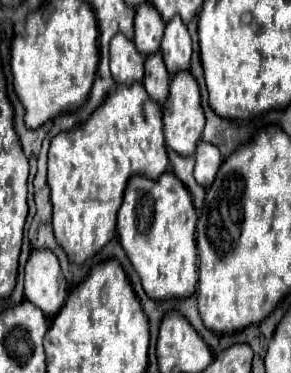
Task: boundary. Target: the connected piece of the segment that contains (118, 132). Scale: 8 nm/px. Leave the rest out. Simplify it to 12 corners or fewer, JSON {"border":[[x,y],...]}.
{"border":[[119,86],[51,140],[53,232],[85,264],[135,174],[167,170],[161,106]]}

